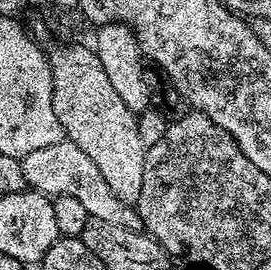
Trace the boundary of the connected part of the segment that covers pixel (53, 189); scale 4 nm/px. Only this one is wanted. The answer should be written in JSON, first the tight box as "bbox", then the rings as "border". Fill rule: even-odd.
{"bbox":[20,138,141,229],"border":[[[65,138],[54,142],[54,146],[42,146],[42,150],[34,150],[23,156],[20,165],[22,166],[22,174],[26,174],[26,182],[31,191],[40,192],[49,198],[58,196],[76,198],[79,202],[82,202],[89,217],[94,220],[114,222],[114,226],[126,226],[127,228],[139,229],[141,227],[140,215],[136,213],[135,207],[120,200],[118,194],[114,194],[114,190],[110,190],[110,186],[106,186],[106,178],[102,178],[98,166],[94,166],[94,162],[90,162],[90,158],[86,154],[82,154],[82,150],[78,150],[78,146],[74,146],[72,140]]]}

